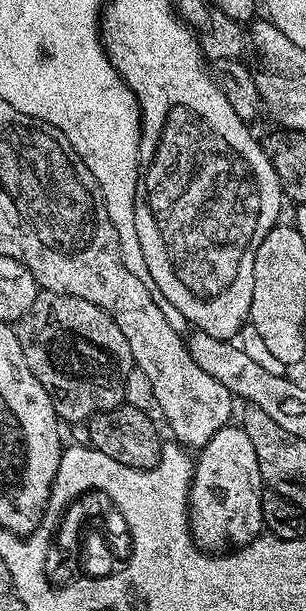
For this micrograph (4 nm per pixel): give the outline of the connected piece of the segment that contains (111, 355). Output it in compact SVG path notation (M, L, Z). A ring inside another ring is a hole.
M39 289L32 308L16 323L26 367L40 380L63 423L89 423L95 414L125 403L125 380L135 367L132 348L116 320L96 304Z

